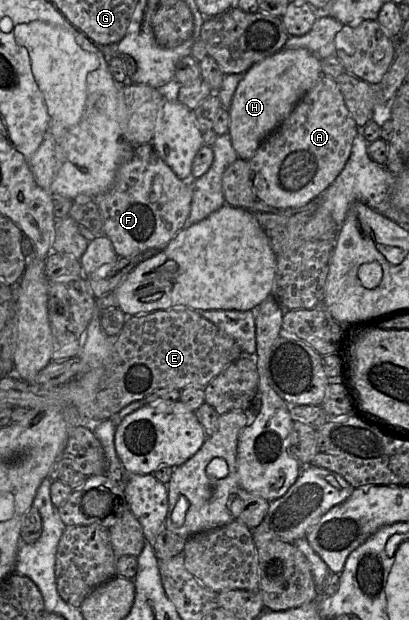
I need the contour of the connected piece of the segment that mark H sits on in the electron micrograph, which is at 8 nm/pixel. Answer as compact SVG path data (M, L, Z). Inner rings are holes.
M305 48L281 49L252 65L243 74L228 109L231 144L238 157L250 159L322 75L321 59Z

